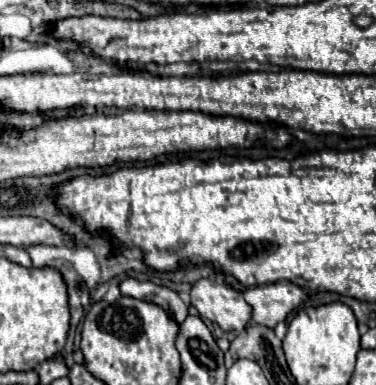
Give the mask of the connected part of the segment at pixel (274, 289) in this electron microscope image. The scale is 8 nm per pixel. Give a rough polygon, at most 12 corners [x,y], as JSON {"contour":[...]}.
{"contour":[[292,282],[254,286],[242,296],[252,320],[272,330],[308,300]]}

